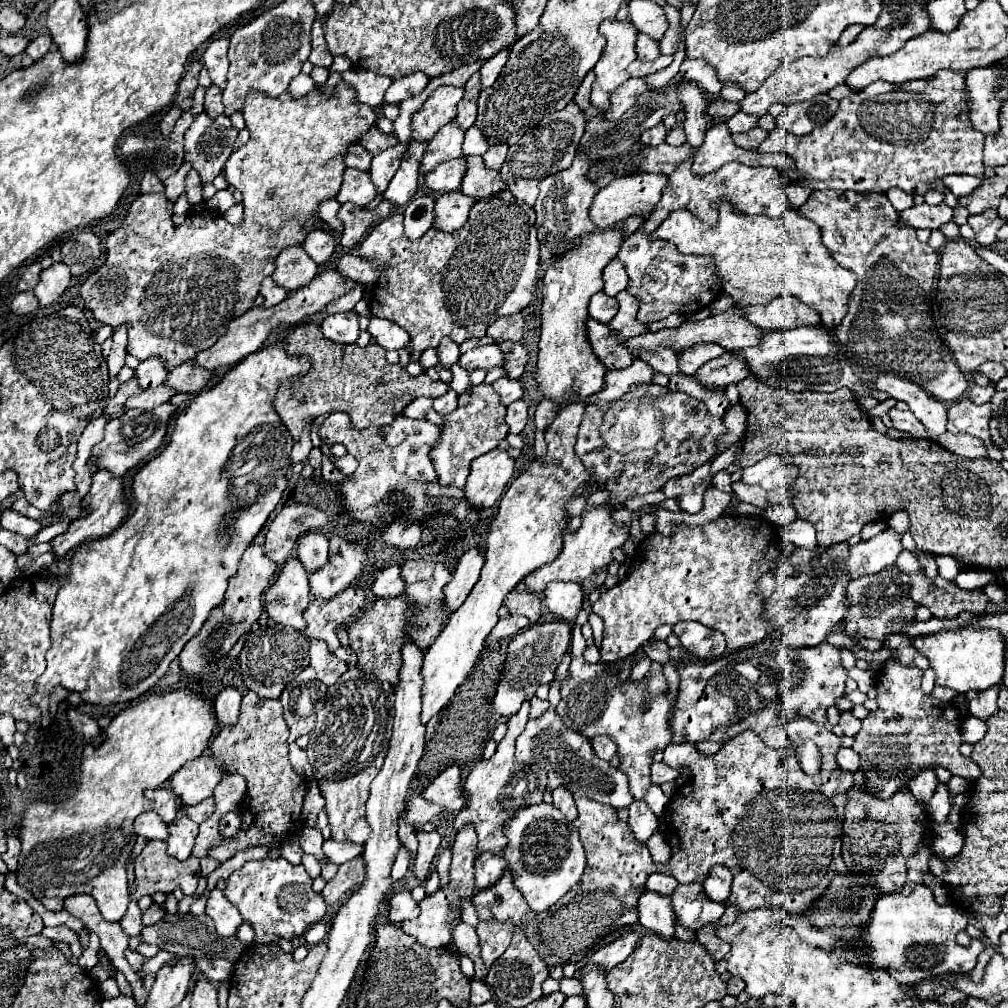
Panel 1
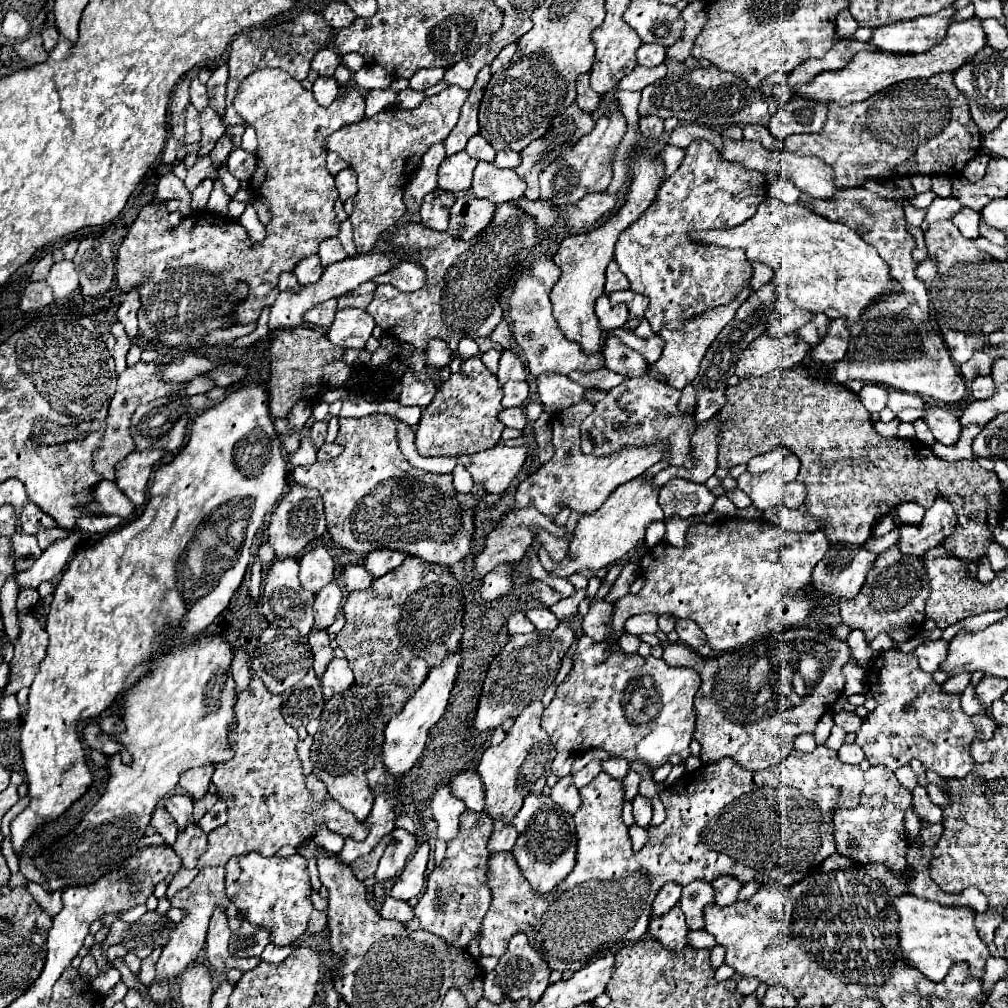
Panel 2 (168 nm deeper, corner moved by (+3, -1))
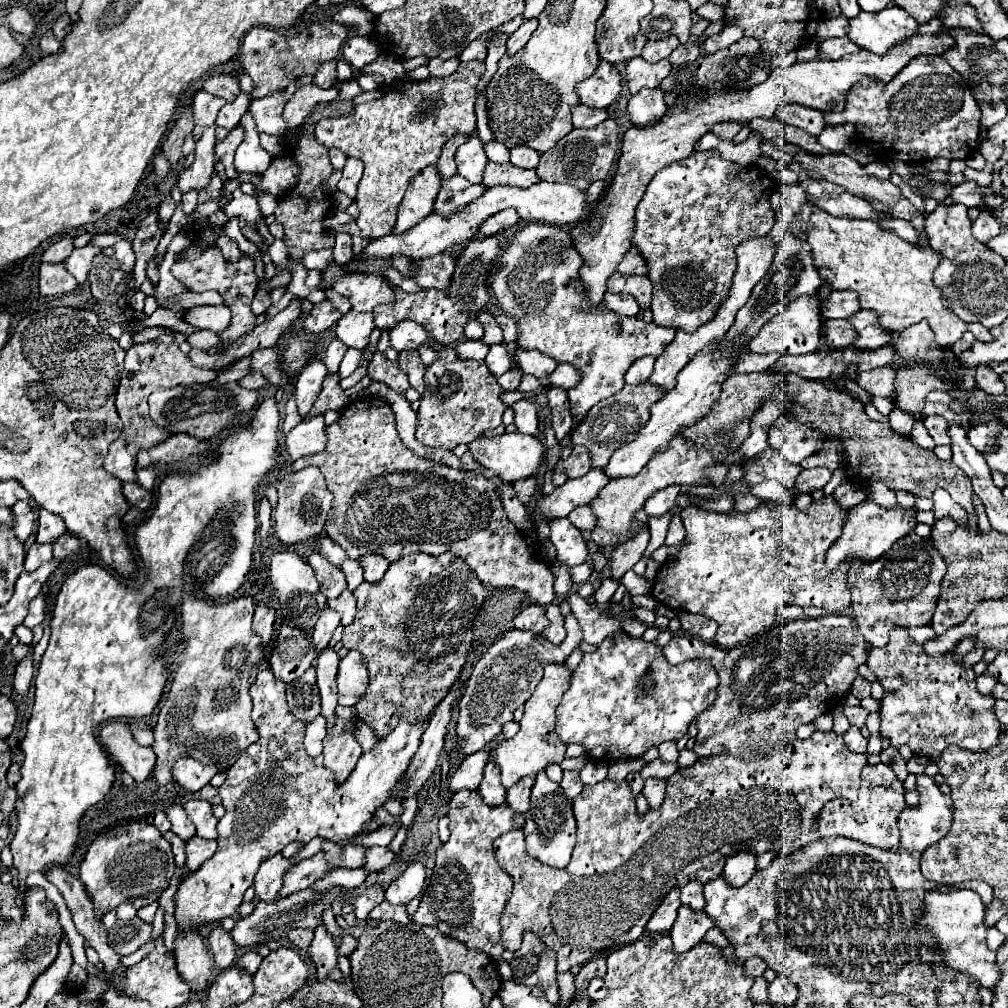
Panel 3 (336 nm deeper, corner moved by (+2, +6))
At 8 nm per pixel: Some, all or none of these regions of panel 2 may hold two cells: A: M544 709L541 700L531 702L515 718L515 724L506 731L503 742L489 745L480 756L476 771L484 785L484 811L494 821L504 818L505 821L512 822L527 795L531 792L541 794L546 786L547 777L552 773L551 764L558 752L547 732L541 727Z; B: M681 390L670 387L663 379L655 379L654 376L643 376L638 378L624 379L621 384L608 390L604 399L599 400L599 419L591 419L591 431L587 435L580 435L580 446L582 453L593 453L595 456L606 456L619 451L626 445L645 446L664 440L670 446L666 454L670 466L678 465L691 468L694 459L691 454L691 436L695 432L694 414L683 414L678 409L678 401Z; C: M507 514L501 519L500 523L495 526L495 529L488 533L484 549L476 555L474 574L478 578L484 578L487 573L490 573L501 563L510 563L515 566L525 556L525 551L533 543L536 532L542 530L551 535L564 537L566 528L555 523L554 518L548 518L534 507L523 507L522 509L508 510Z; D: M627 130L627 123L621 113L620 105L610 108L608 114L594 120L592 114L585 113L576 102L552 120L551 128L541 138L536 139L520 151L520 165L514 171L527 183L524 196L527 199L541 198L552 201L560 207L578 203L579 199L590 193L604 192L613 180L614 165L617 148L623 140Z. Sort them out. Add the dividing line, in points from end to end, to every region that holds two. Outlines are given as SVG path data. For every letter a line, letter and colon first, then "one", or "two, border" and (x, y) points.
A: one
B: one
C: one
D: two, border (596, 120), (588, 133), (581, 136), (569, 150), (555, 158), (538, 175), (540, 197)

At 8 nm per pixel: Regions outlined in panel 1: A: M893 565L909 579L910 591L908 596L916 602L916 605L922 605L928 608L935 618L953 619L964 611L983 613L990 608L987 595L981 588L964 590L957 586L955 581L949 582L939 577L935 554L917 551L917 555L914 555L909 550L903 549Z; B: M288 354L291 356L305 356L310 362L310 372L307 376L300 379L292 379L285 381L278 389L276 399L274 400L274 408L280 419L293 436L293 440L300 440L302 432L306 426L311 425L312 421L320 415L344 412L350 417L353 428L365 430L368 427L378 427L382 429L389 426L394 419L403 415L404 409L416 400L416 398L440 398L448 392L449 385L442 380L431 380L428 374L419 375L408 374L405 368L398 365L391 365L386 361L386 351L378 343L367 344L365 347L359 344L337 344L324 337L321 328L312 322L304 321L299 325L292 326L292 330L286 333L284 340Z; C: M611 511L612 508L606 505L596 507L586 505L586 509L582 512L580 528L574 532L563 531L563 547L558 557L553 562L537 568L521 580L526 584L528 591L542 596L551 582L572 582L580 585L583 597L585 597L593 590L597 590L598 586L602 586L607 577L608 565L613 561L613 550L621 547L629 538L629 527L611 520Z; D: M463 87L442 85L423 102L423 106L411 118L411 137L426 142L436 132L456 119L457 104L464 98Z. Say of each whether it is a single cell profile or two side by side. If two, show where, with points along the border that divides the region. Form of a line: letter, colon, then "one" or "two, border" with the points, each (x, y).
A: two, border (917, 555), (916, 559), (921, 571), (930, 578), (938, 577)
B: one
C: one
D: one

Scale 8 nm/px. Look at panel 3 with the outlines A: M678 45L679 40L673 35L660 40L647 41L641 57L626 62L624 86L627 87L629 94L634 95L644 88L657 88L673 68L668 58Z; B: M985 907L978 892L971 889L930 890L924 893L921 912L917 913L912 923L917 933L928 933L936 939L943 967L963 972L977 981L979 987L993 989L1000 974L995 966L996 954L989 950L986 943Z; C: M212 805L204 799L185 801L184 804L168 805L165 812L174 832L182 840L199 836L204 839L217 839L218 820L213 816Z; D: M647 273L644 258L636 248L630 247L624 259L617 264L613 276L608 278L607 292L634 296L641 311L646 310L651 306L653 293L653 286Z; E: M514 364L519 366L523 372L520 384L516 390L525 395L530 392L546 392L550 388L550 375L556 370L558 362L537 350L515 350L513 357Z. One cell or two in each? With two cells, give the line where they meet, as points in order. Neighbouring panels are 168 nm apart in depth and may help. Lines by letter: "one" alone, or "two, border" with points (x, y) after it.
A: two, border (641, 58), (650, 62), (663, 58), (667, 59)
B: one
C: two, border (181, 805), (184, 813), (195, 828), (195, 834)
D: two, border (615, 273), (631, 275), (646, 275)
E: two, border (523, 374), (531, 374), (546, 389)

